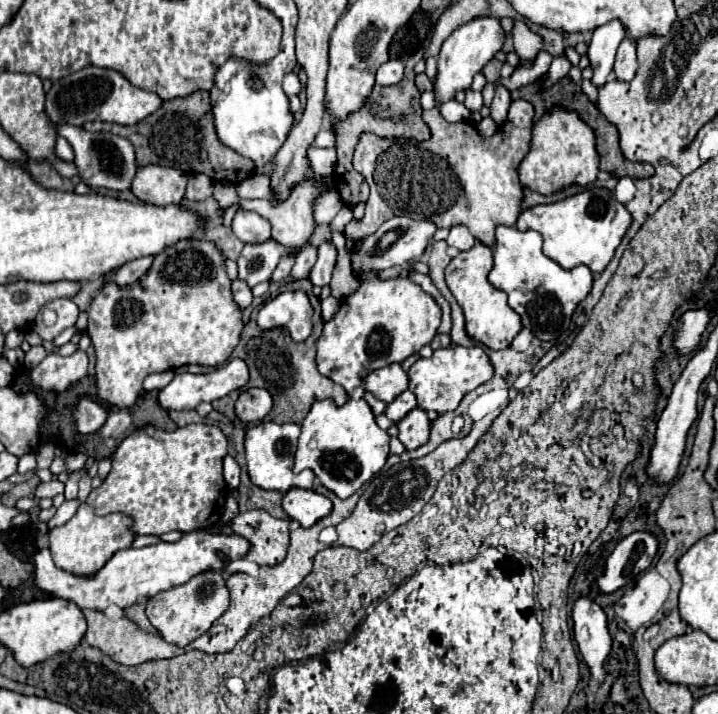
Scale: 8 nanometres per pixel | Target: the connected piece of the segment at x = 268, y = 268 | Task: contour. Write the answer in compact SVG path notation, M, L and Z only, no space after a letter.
M267 240L263 244L245 244L241 256L237 258L237 278L245 280L249 288L257 286L259 282L267 282L285 252L287 248L275 240Z

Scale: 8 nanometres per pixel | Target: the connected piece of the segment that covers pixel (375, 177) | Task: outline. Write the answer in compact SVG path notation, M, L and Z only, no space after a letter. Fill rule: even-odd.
M513 100L509 106L509 120L495 136L483 138L471 122L449 124L439 110L433 108L423 112L423 120L431 128L431 138L427 142L415 144L405 138L385 140L375 134L363 134L355 148L353 168L365 178L371 194L365 206L365 218L349 222L345 234L359 240L373 234L387 218L415 212L435 222L437 228L451 228L465 222L481 244L493 246L495 228L501 224L515 226L521 212L523 186L517 168L531 146L533 116L535 110L531 102Z

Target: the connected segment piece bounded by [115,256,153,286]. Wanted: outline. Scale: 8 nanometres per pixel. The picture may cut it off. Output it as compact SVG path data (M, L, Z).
M151 256L131 260L131 262L127 262L125 266L121 266L121 268L117 270L117 274L115 274L115 282L117 282L119 286L133 284L133 282L137 282L137 280L151 268L151 264L153 264L153 258L151 258Z

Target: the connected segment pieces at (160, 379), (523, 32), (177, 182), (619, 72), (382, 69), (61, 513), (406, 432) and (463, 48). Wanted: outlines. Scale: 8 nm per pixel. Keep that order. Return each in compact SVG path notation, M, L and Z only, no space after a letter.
M171 370L161 372L161 374L151 374L151 376L147 376L145 382L143 382L143 390L145 390L145 392L161 390L161 388L165 388L165 386L171 382L171 378L173 378L173 372L171 372Z
M515 20L515 26L513 26L513 44L515 44L515 52L517 56L521 58L521 64L527 64L535 58L535 54L541 50L543 42L537 34L533 34L525 22L521 20Z
M151 164L139 168L135 180L131 180L131 192L143 202L163 202L163 198L183 198L187 186L187 174L177 168L165 168Z
M625 38L621 44L619 44L619 50L617 50L617 58L615 58L615 76L619 80L625 80L629 82L637 72L637 58L635 58L635 44Z
M389 60L389 62L385 62L377 70L377 84L379 86L399 84L401 78L403 78L403 70L405 70L405 64L401 60Z
M75 498L75 500L65 500L59 508L57 508L57 514L47 522L49 524L49 528L57 528L57 526L63 526L65 522L69 522L71 518L73 518L73 514L77 512L77 508L79 508L79 500Z
M421 408L411 410L397 426L399 426L399 440L407 450L415 450L429 440L431 420L427 418L427 412Z
M475 18L463 26L459 26L445 42L437 56L437 76L433 80L435 86L435 102L445 104L455 98L457 92L467 90L473 82L473 76L481 72L481 68L503 48L505 32L499 26L497 18Z

